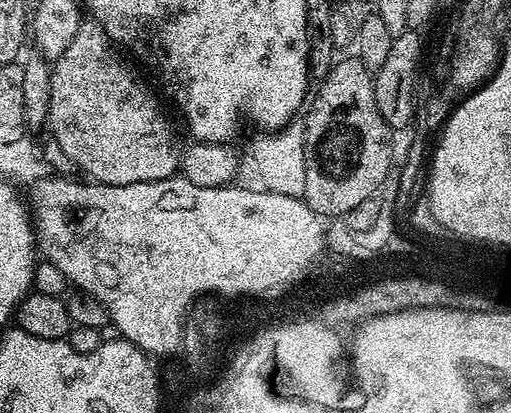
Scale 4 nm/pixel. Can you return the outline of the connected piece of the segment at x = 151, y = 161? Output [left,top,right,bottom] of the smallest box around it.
[50,20,180,186]

